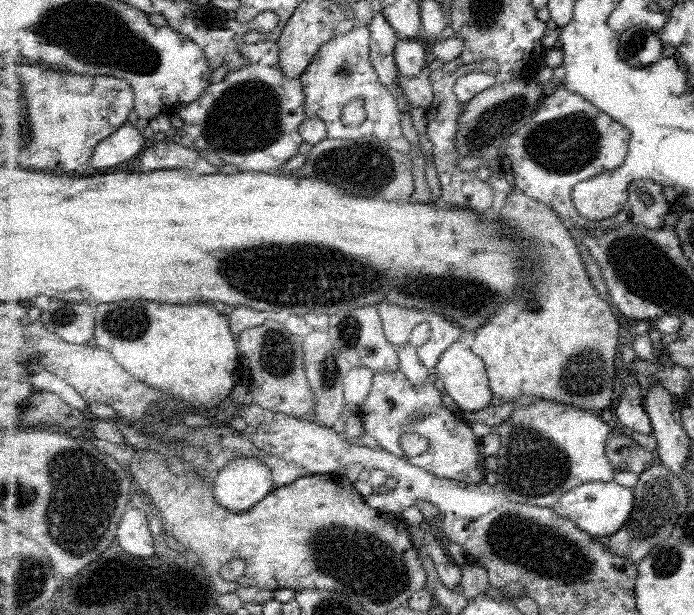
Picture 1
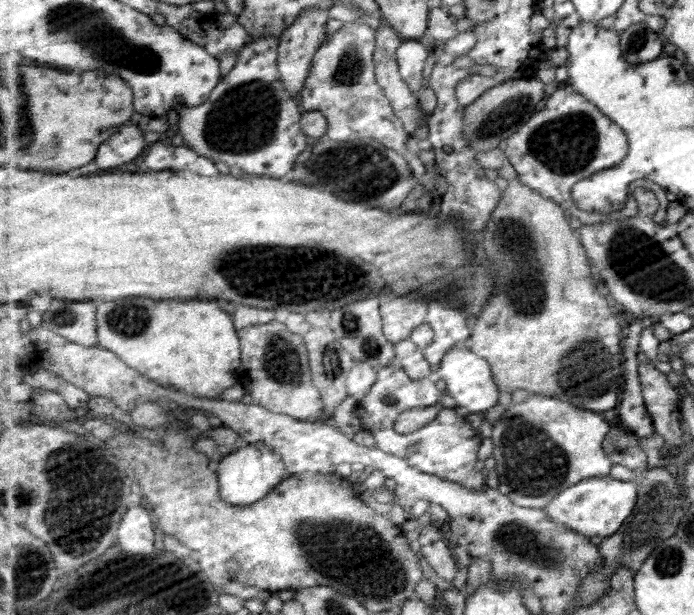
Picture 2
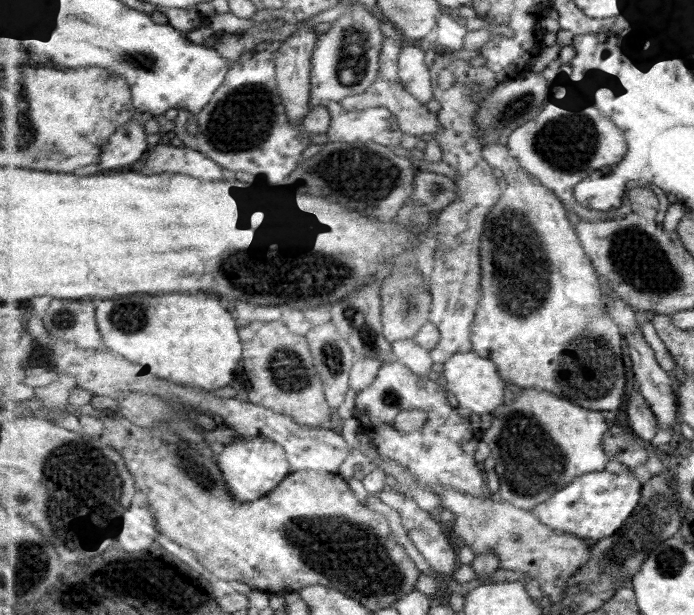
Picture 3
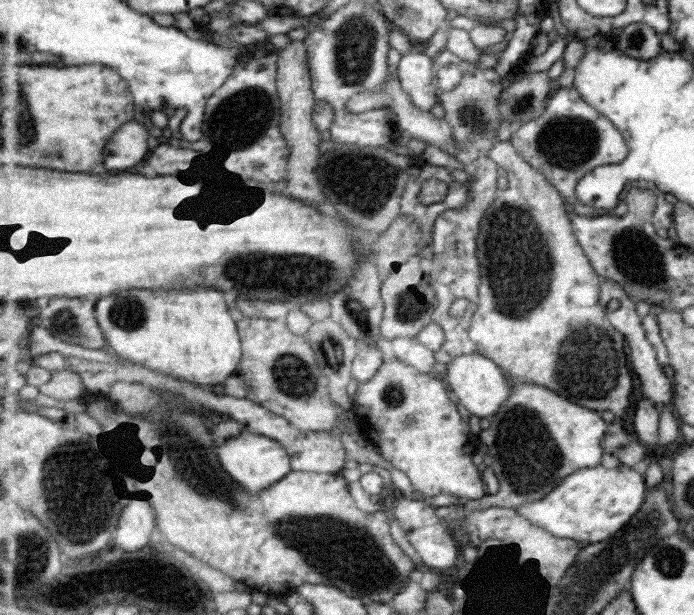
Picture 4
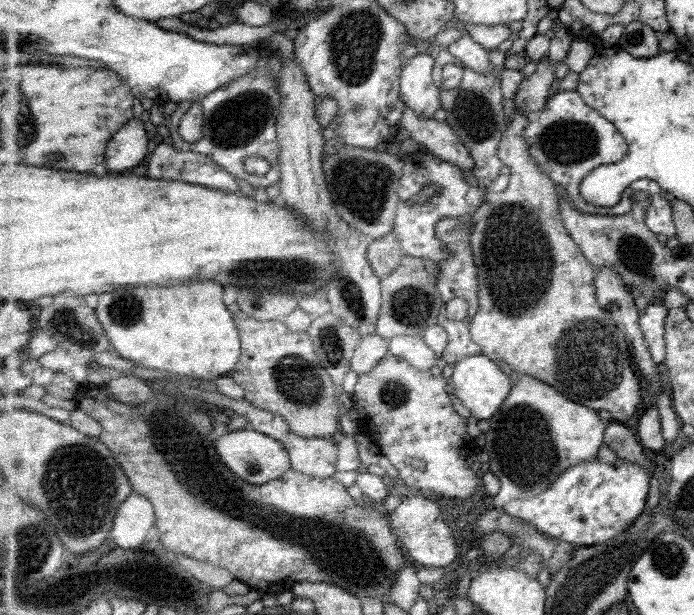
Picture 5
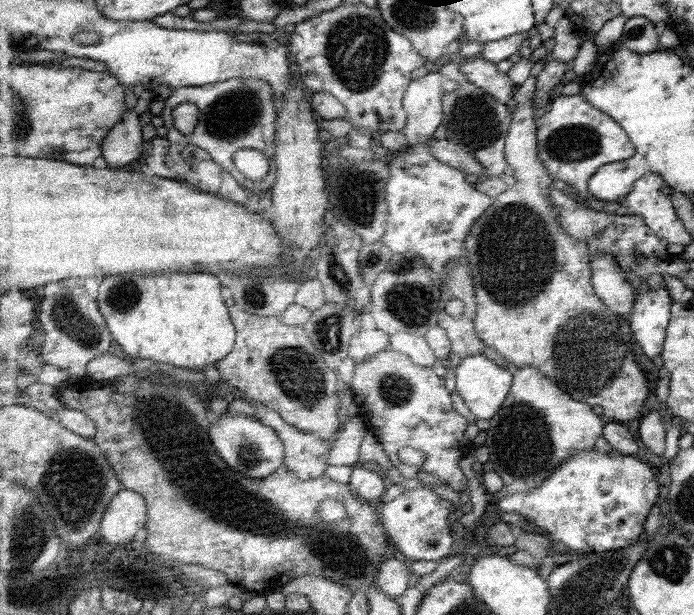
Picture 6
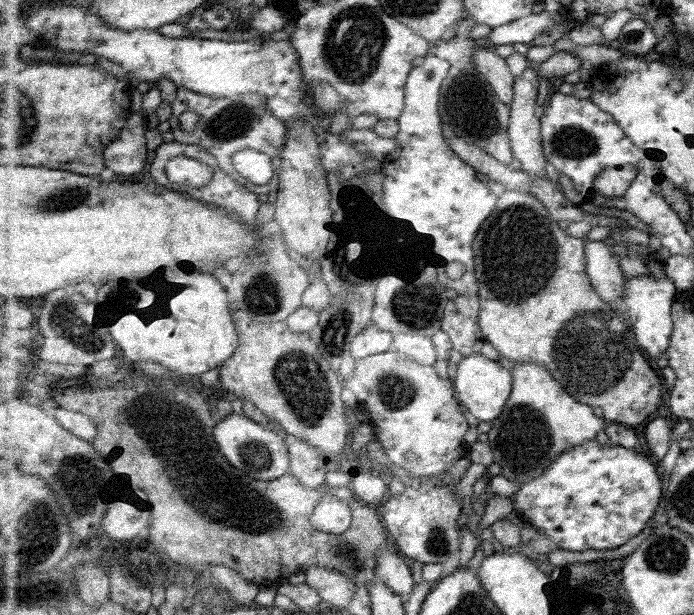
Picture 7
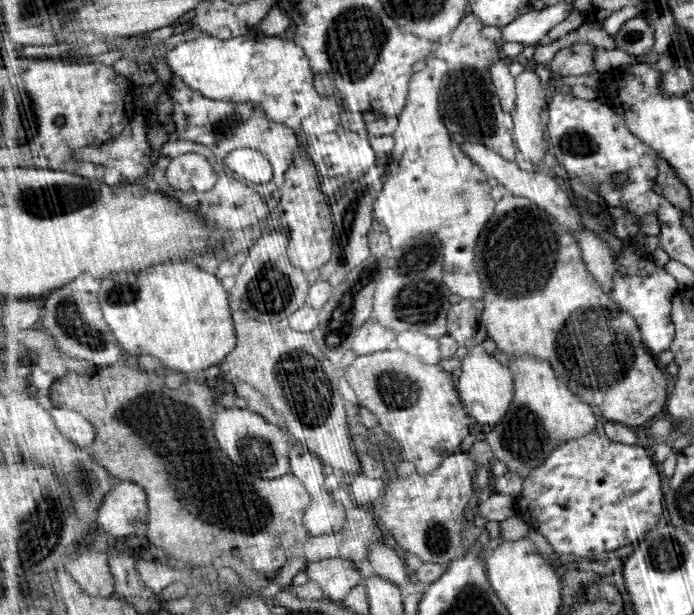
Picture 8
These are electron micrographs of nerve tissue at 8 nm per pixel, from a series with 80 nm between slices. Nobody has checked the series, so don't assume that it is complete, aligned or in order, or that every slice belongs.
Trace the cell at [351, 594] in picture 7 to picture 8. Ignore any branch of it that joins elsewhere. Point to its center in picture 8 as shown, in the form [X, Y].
[338, 576]

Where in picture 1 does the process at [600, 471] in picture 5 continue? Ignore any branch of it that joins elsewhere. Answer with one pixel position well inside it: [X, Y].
[600, 508]

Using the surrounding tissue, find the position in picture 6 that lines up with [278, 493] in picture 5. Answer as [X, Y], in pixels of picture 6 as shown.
[272, 490]

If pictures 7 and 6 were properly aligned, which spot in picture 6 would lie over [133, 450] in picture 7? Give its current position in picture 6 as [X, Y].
[129, 448]

